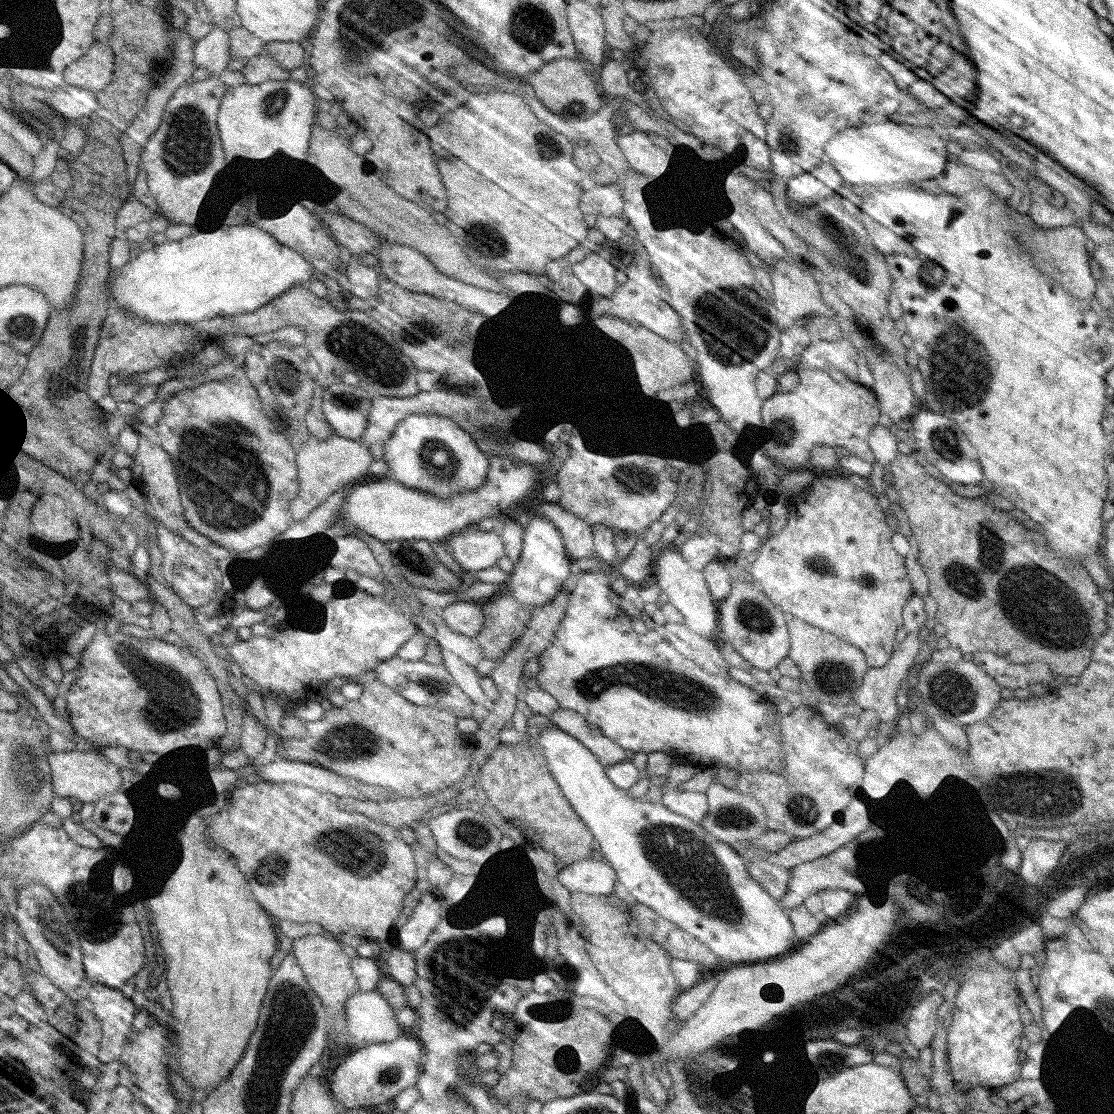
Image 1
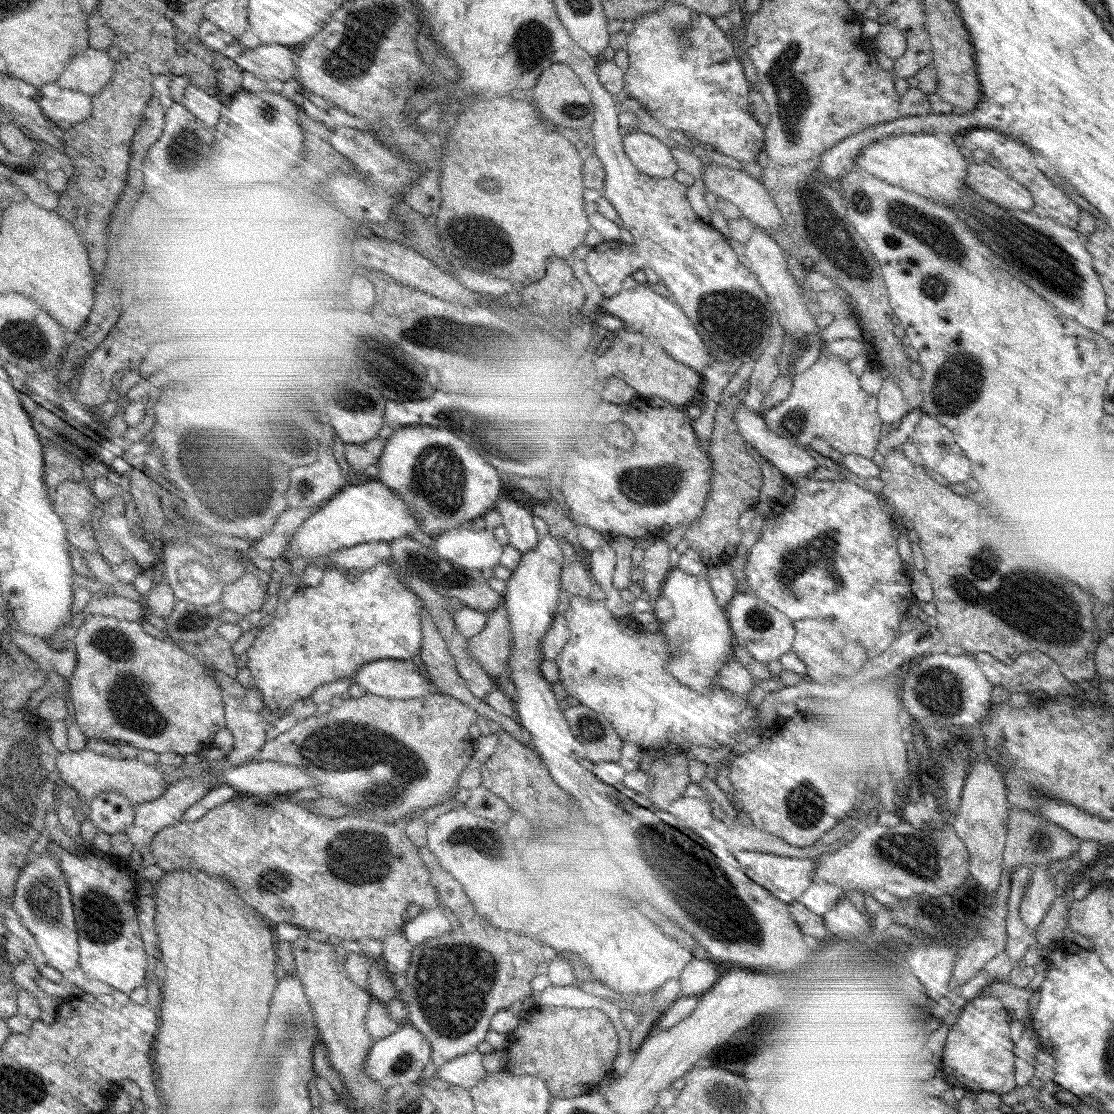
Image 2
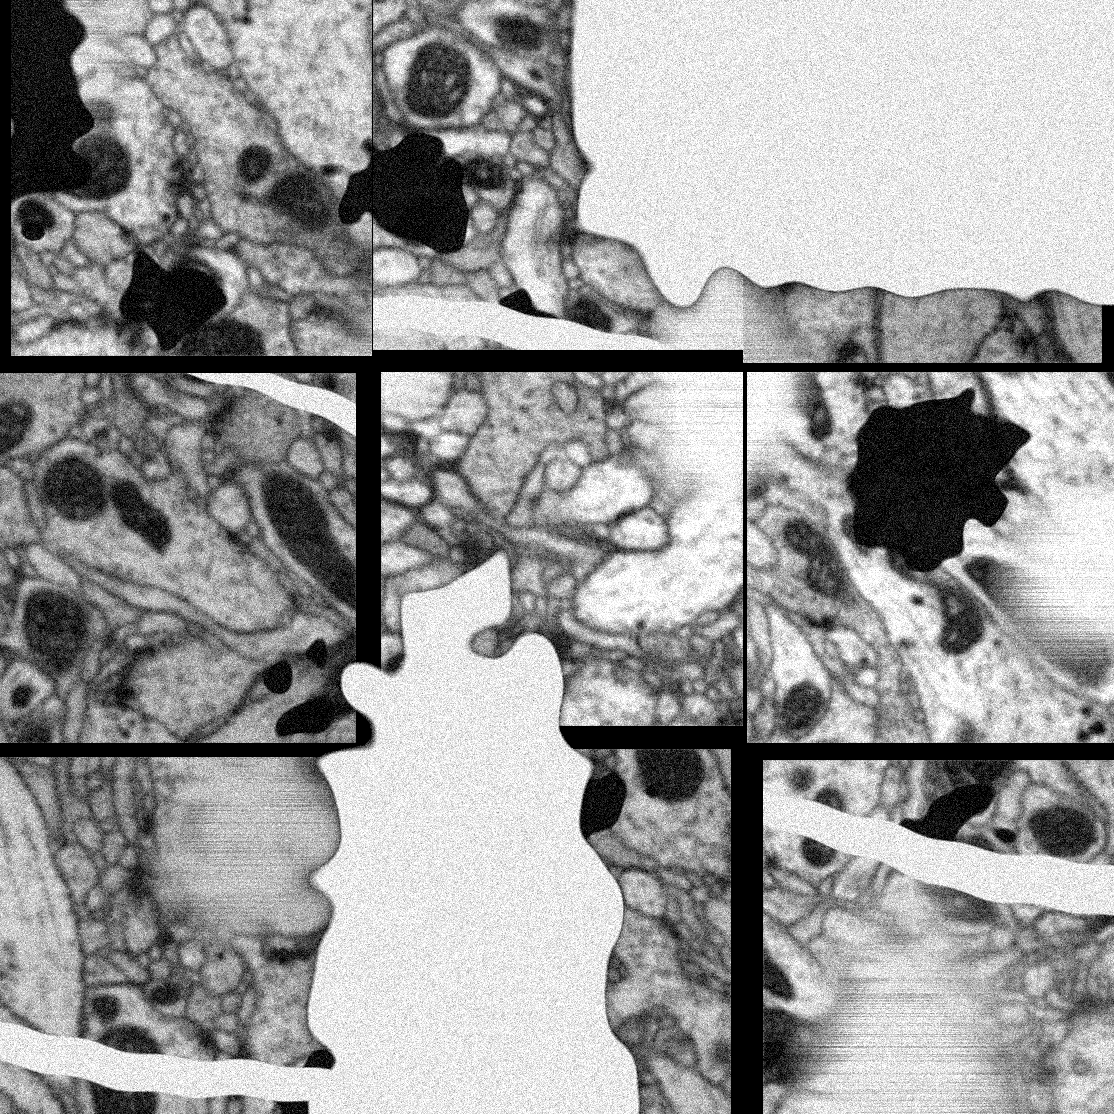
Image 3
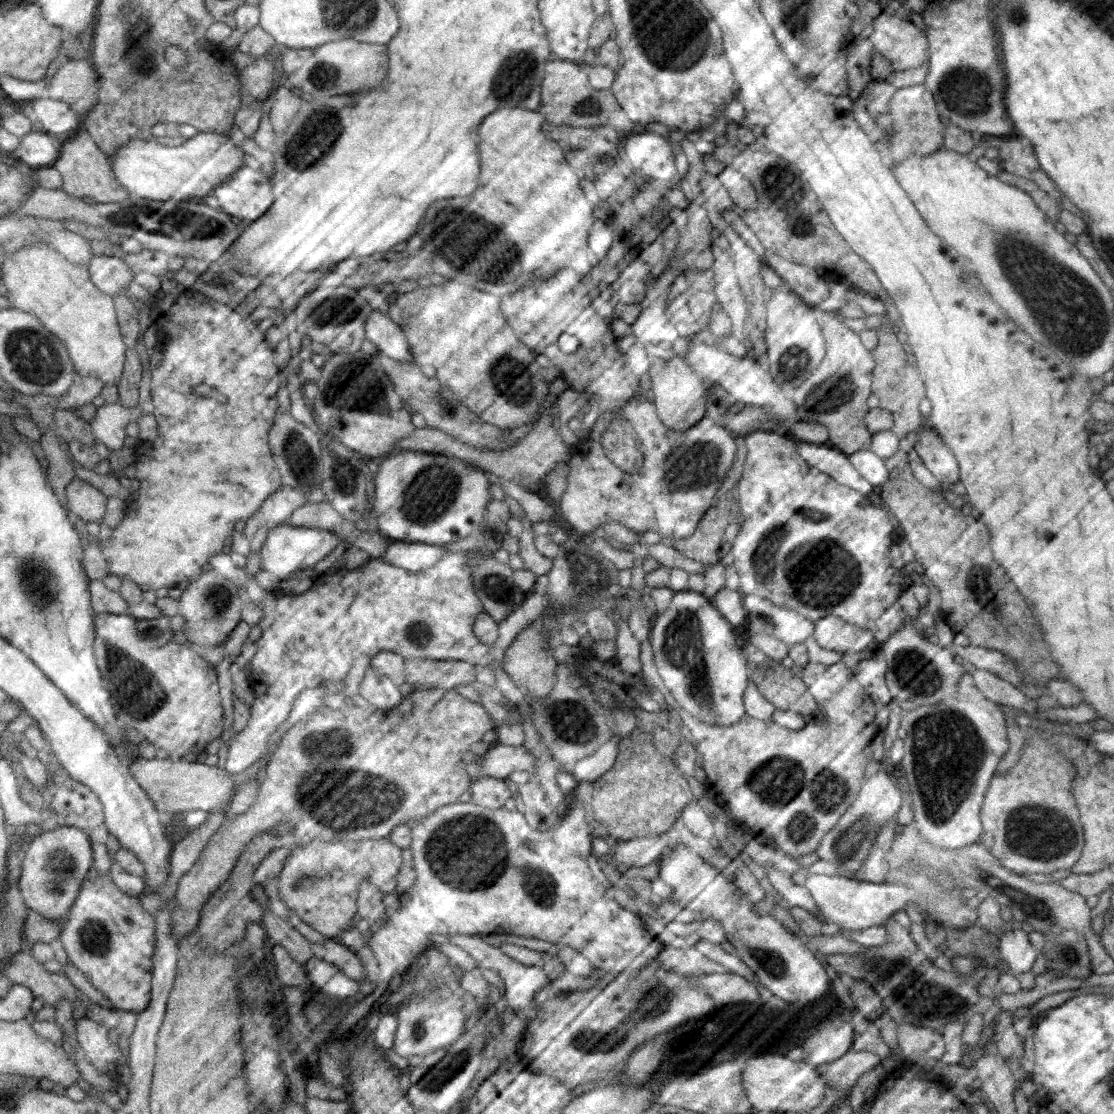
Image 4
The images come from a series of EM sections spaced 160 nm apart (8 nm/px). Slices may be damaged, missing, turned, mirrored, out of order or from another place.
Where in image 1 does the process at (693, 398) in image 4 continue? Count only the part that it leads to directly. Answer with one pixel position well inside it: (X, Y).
(649, 363)

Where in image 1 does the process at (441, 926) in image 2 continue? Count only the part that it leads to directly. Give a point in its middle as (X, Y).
(418, 929)

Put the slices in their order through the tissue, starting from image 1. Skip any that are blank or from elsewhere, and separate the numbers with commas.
1, 2, 3, 4

